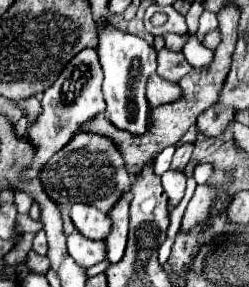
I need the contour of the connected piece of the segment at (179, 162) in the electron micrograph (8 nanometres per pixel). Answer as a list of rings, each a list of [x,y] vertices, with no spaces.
[[[188,142],[188,144],[182,144],[176,148],[176,154],[172,158],[172,168],[180,168],[180,166],[186,166],[188,160],[190,160],[190,154],[194,150],[194,142]]]

